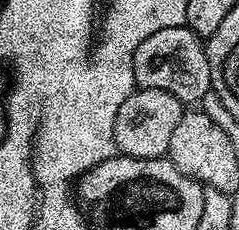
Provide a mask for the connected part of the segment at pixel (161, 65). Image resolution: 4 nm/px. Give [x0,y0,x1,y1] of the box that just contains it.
[131,26,213,104]

